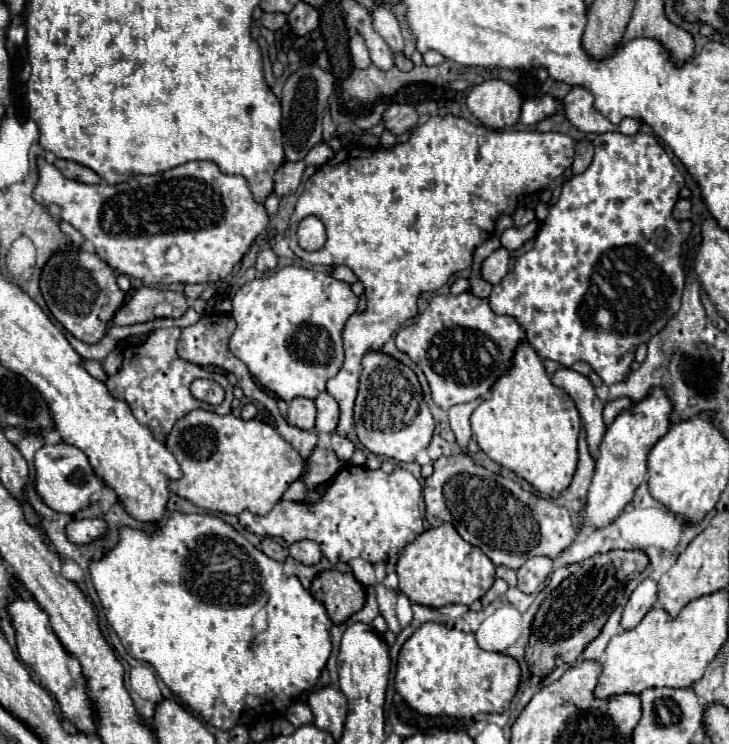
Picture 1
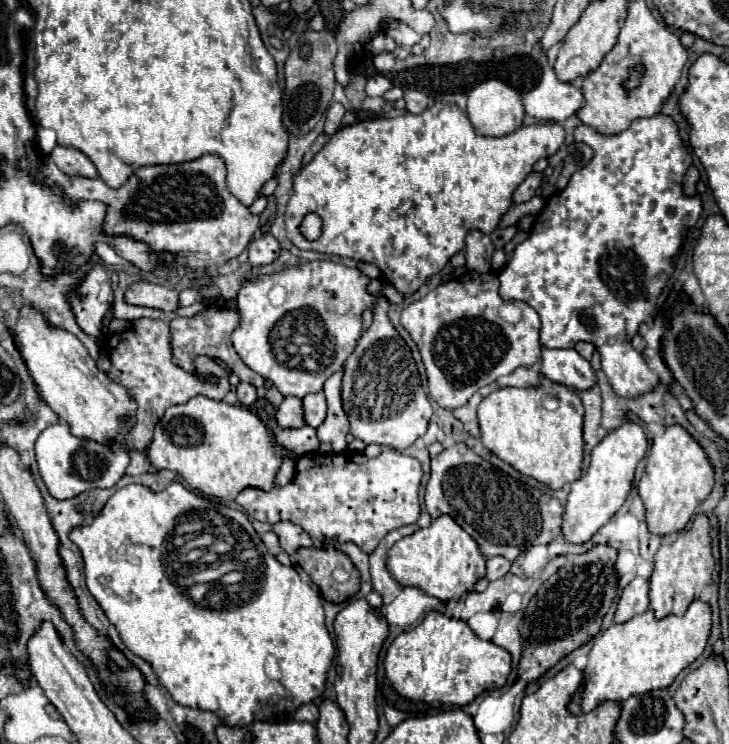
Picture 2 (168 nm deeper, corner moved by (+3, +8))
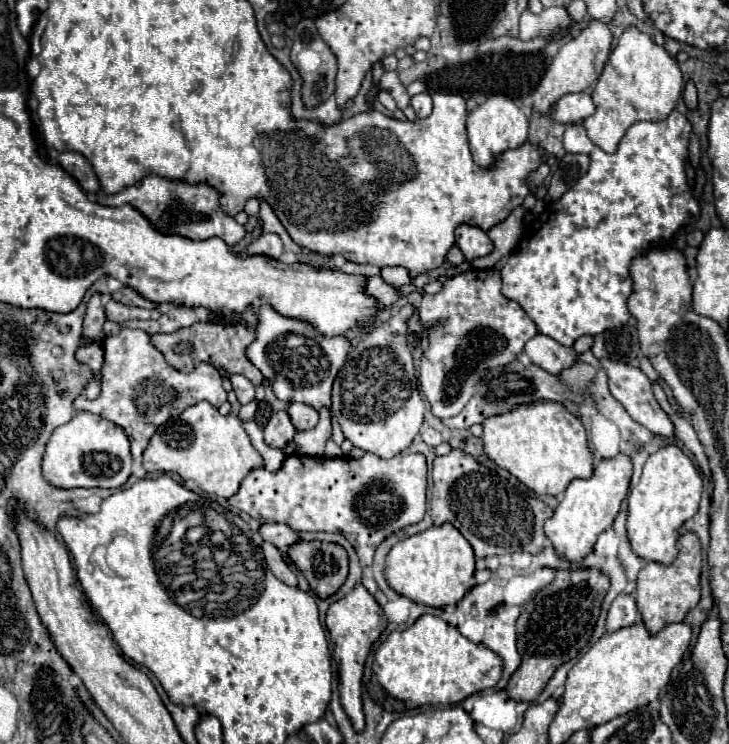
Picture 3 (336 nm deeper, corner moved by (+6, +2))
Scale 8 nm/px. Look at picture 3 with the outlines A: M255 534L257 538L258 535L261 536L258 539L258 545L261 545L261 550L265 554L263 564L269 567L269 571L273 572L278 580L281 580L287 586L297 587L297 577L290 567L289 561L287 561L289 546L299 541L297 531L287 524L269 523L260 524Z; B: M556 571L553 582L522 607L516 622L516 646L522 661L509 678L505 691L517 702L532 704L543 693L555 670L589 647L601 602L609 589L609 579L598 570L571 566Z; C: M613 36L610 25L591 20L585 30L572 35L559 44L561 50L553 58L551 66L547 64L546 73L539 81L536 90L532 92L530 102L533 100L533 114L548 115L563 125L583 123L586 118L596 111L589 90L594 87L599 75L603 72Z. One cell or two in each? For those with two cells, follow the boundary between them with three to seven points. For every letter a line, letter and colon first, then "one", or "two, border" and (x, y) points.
A: two, border (259, 542), (263, 540), (271, 543), (286, 558)
B: one
C: two, border (588, 91), (582, 90), (565, 93), (554, 104), (548, 114)

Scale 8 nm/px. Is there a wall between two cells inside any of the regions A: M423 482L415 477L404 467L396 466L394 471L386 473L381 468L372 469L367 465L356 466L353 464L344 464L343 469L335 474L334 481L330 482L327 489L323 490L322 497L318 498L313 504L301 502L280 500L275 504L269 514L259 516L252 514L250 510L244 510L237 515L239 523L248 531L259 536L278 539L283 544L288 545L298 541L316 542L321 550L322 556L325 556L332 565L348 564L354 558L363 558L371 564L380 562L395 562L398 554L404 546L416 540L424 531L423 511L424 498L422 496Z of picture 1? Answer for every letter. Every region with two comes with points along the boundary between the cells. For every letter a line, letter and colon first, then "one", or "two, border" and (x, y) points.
A: one

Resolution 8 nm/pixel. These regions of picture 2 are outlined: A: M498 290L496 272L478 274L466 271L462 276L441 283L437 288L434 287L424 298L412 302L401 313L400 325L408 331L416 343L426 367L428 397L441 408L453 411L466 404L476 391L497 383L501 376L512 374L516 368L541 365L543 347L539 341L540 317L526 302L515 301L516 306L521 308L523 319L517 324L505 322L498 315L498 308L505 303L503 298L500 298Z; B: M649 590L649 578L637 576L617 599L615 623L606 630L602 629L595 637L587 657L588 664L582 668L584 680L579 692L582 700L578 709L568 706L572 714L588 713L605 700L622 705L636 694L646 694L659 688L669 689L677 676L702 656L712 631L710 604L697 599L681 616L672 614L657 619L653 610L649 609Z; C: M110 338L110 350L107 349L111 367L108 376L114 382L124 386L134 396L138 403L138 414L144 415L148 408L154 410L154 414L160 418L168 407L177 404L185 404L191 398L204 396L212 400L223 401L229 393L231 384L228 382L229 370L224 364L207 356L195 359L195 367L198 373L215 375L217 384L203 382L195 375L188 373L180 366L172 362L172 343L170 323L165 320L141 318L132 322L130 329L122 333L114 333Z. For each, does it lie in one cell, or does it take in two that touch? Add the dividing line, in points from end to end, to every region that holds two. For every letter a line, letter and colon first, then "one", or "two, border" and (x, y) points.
A: one
B: two, border (648, 609), (623, 622), (615, 623)
C: one

